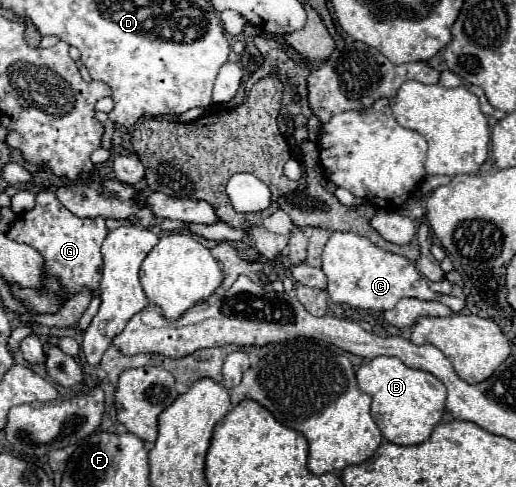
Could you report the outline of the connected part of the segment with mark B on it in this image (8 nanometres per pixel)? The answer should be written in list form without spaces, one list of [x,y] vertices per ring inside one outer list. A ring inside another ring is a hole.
[[[377,357],[357,369],[359,389],[371,395],[371,415],[381,429],[383,439],[395,445],[417,445],[429,439],[433,427],[441,421],[447,389],[431,373],[411,369],[397,357]]]

